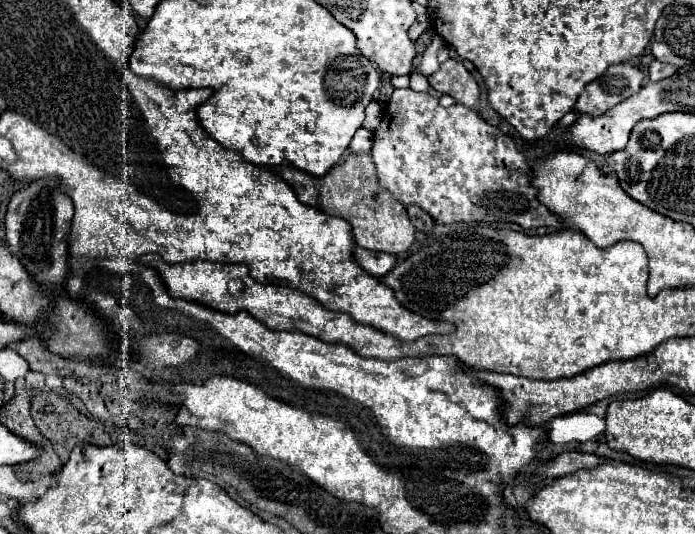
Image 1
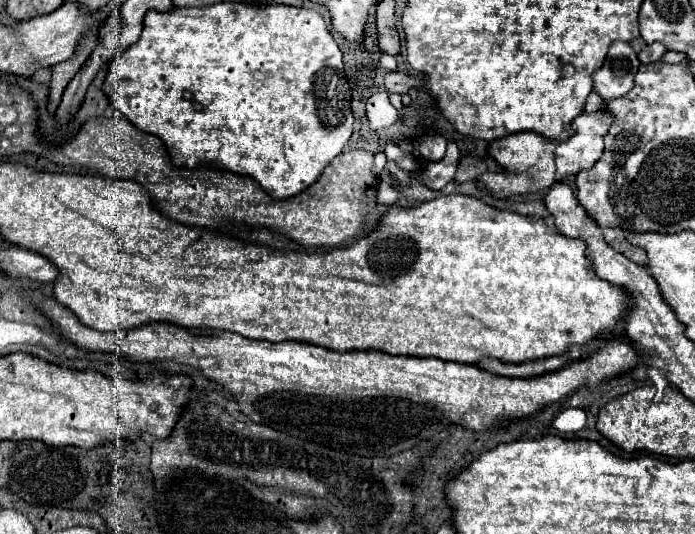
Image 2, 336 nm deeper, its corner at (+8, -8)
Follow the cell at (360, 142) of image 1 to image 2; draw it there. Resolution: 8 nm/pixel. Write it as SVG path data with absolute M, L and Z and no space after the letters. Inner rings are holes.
M379 92L367 100L367 116L369 116L371 128L385 128L397 120L399 112L391 106L389 94Z

